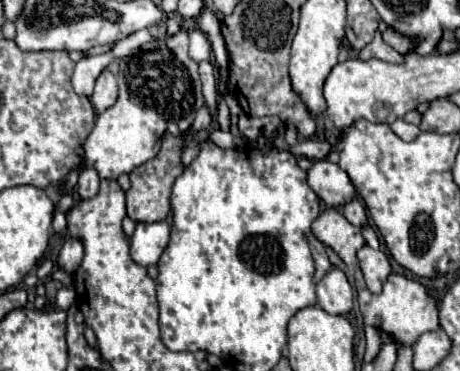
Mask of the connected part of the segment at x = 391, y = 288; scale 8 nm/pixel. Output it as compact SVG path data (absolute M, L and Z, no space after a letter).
M361 271L355 273L355 287L359 295L359 307L363 313L365 325L377 327L383 333L391 335L399 343L413 343L421 333L439 329L439 307L435 297L421 285L417 279L409 279L405 275L391 273L389 279L383 283L383 291L379 295L373 295L365 283L361 283Z

